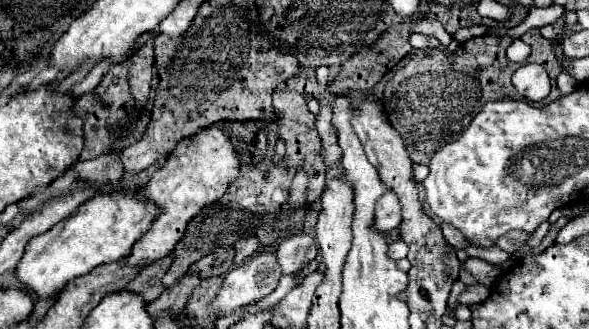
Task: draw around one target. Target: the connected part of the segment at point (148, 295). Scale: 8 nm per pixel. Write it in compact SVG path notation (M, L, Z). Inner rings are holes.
M172 255L156 261L154 265L150 267L144 267L138 271L136 279L132 279L128 285L126 285L126 291L136 291L136 293L142 293L144 301L146 303L152 303L156 297L160 297L160 293L164 291L162 289L162 275L166 273L166 269L170 267L172 263Z

